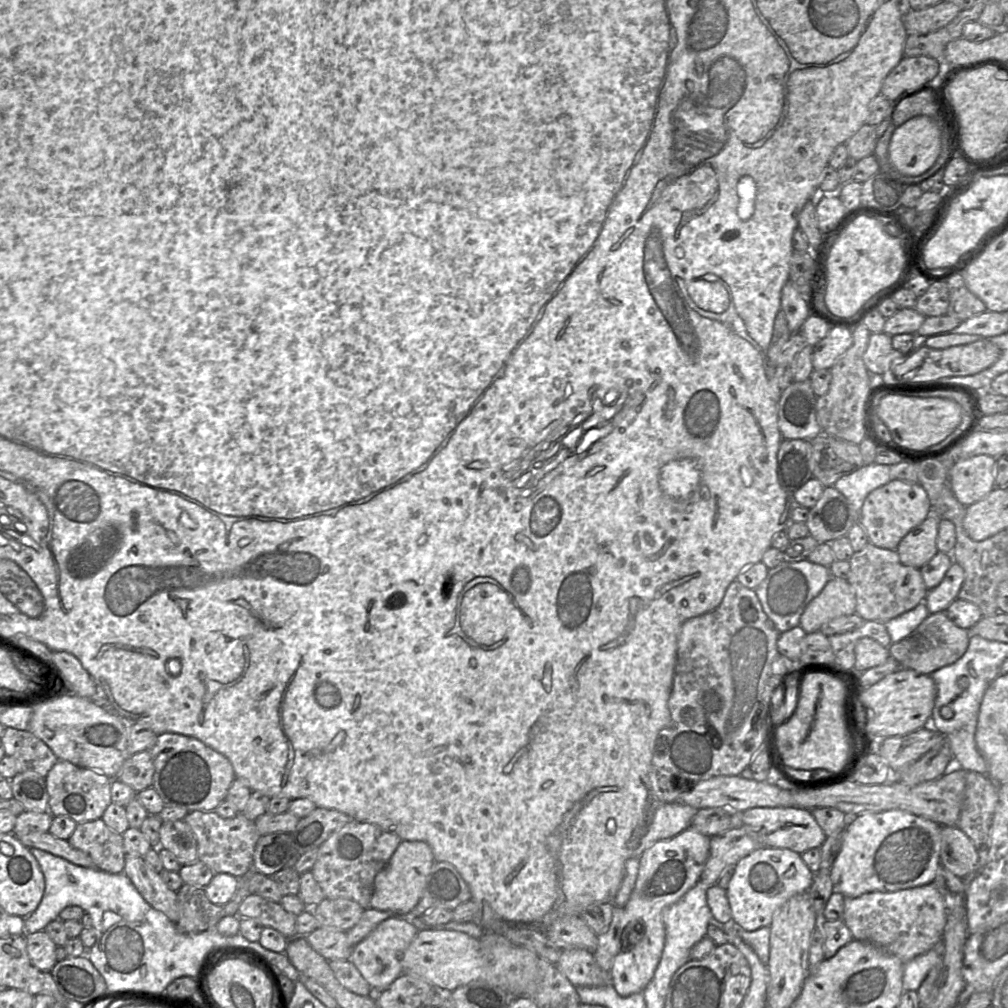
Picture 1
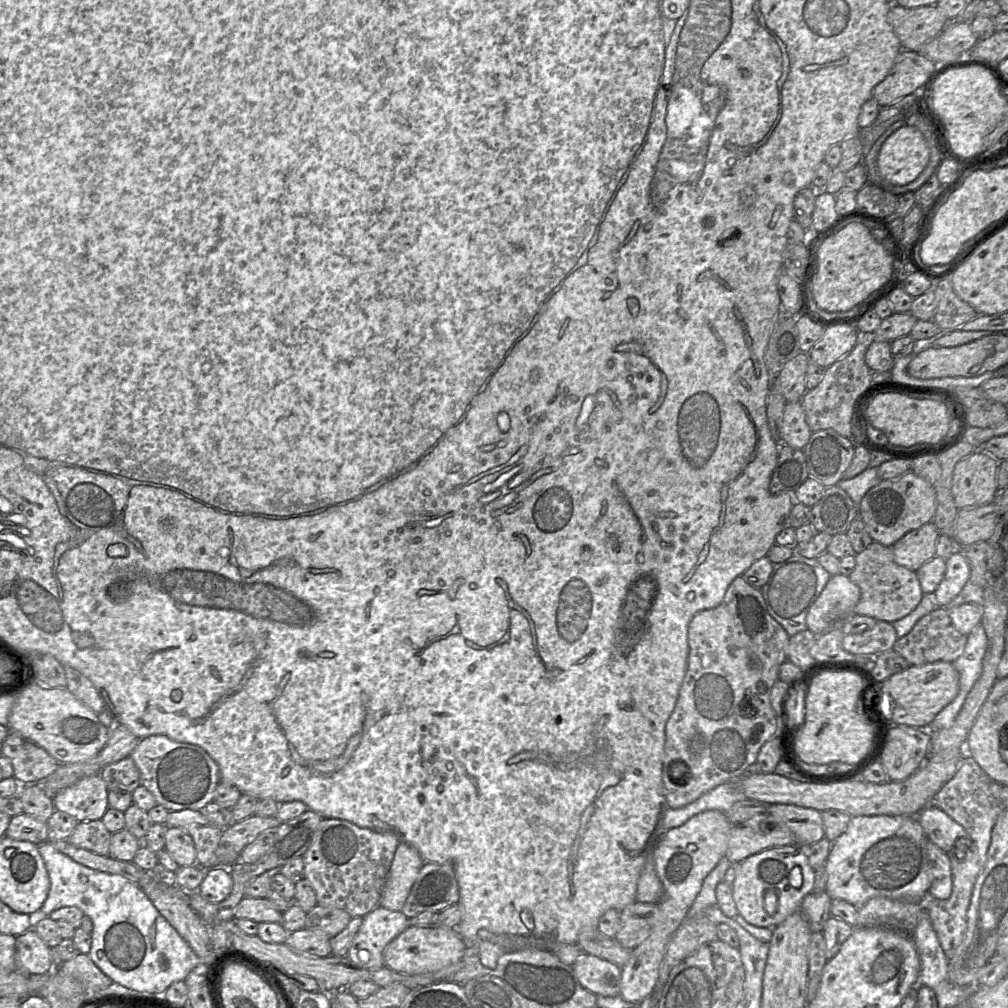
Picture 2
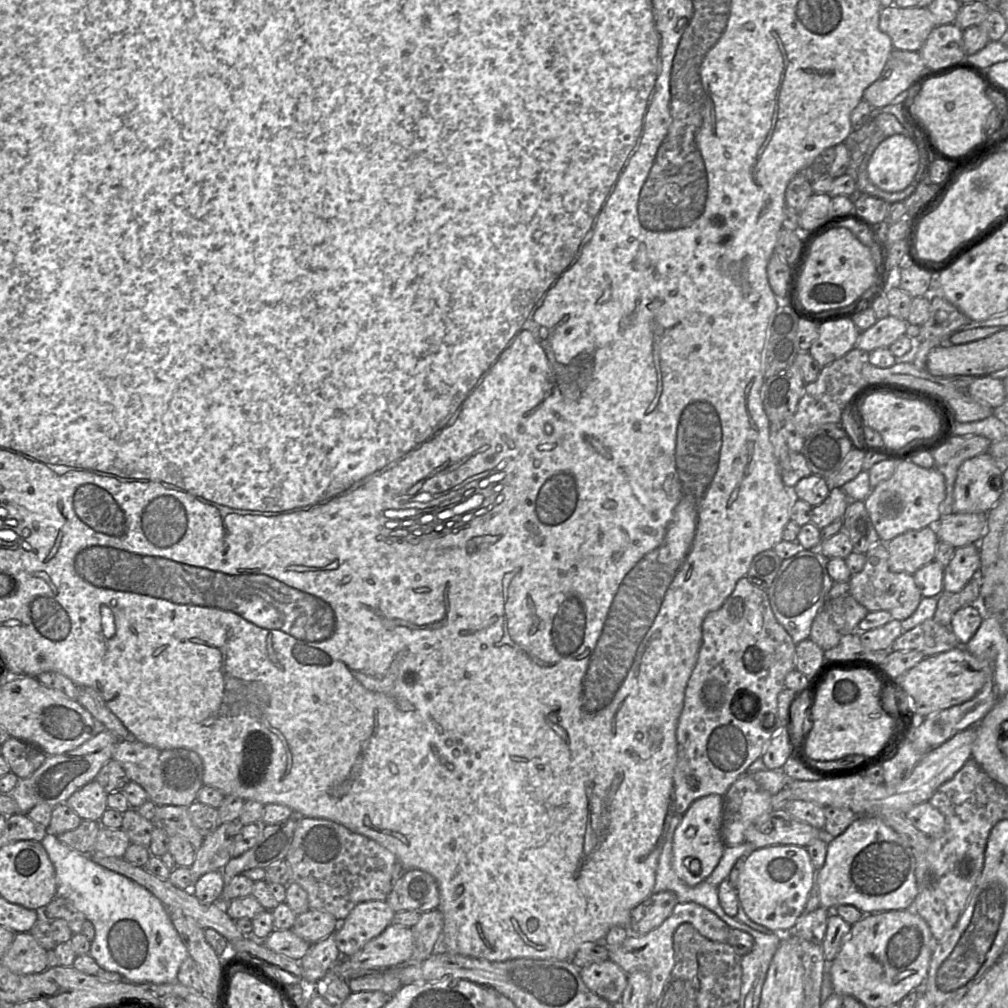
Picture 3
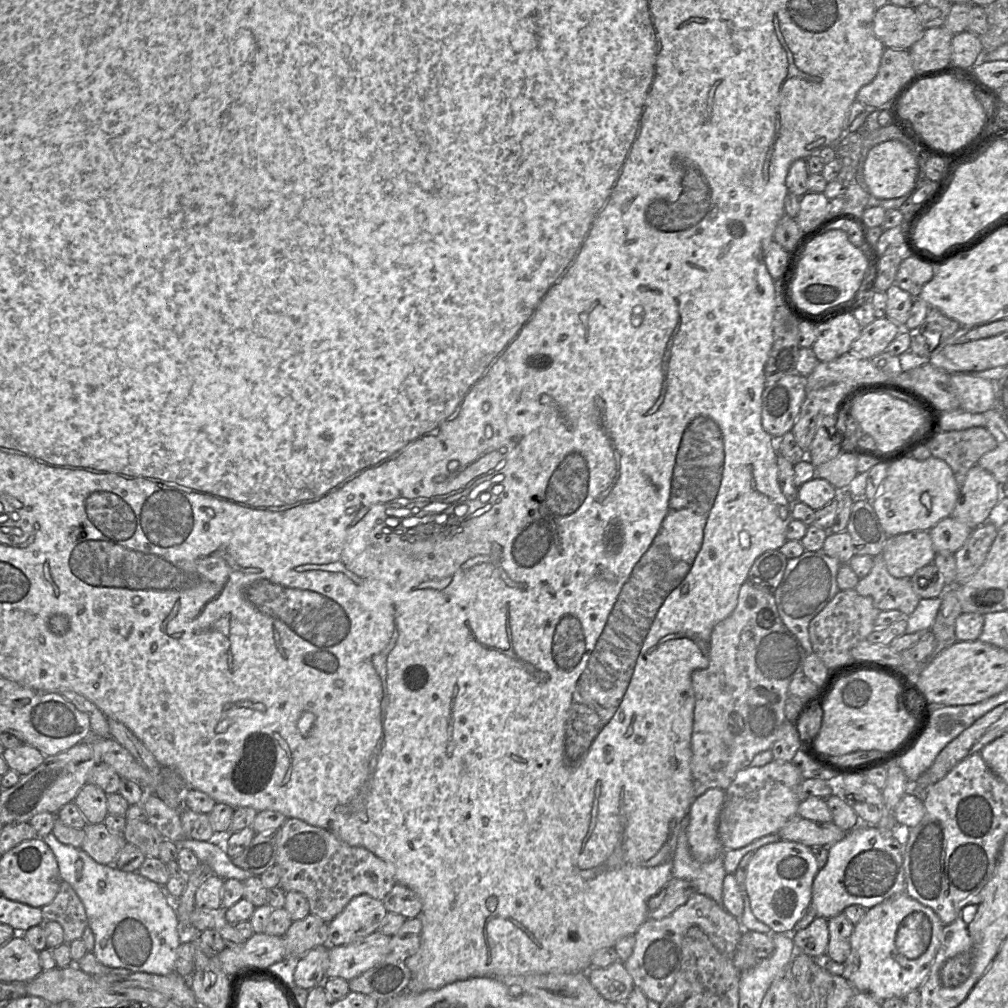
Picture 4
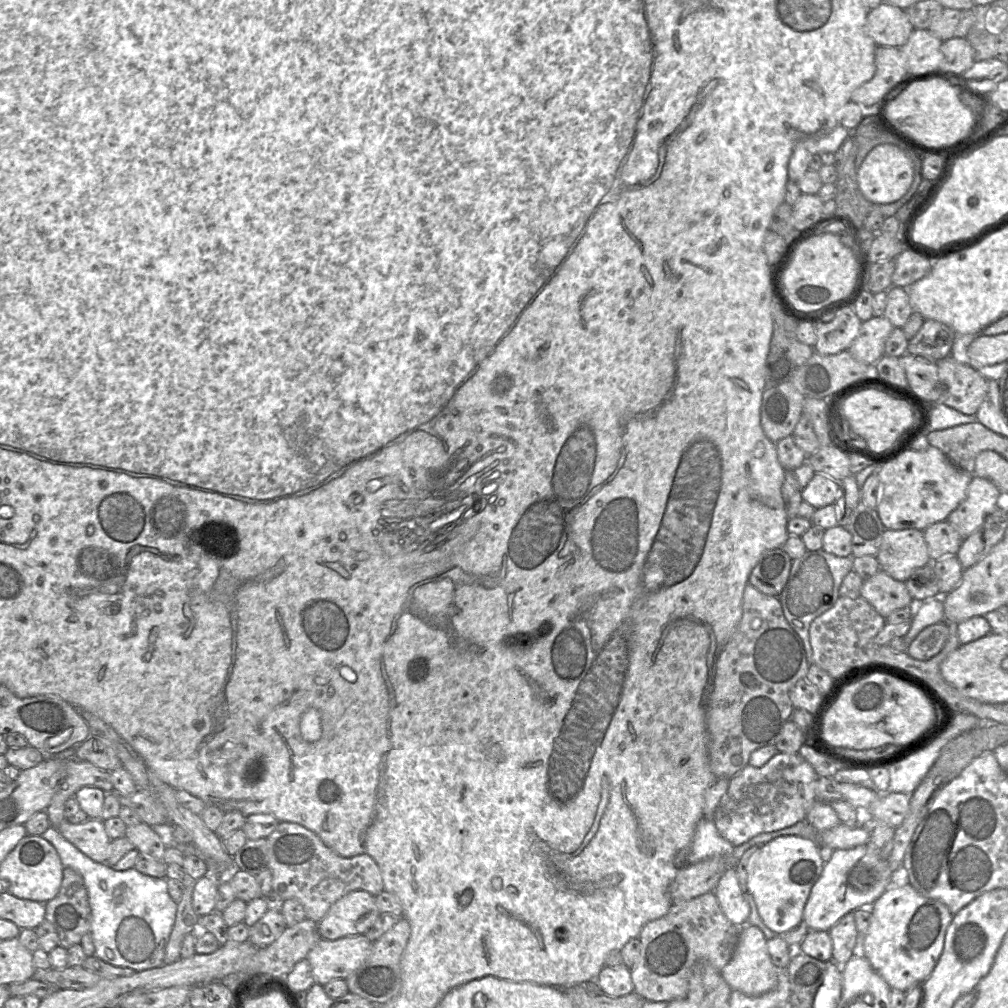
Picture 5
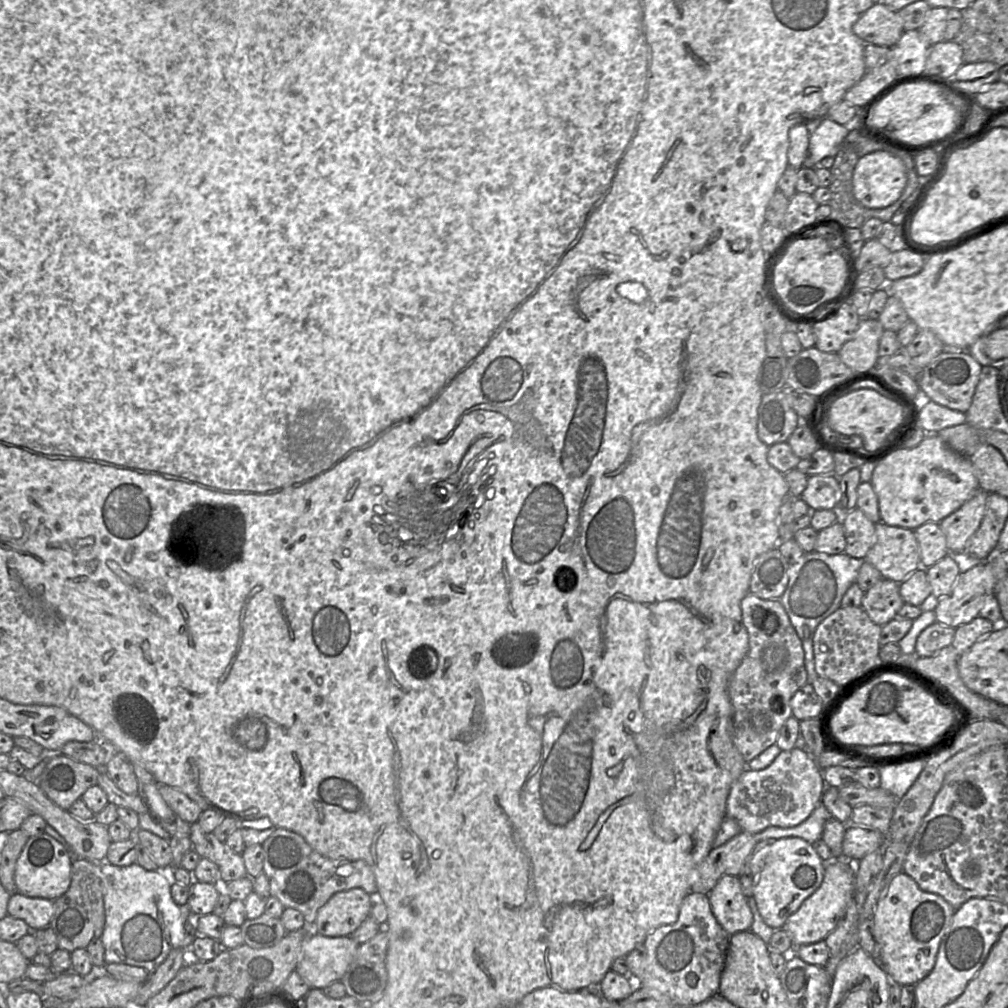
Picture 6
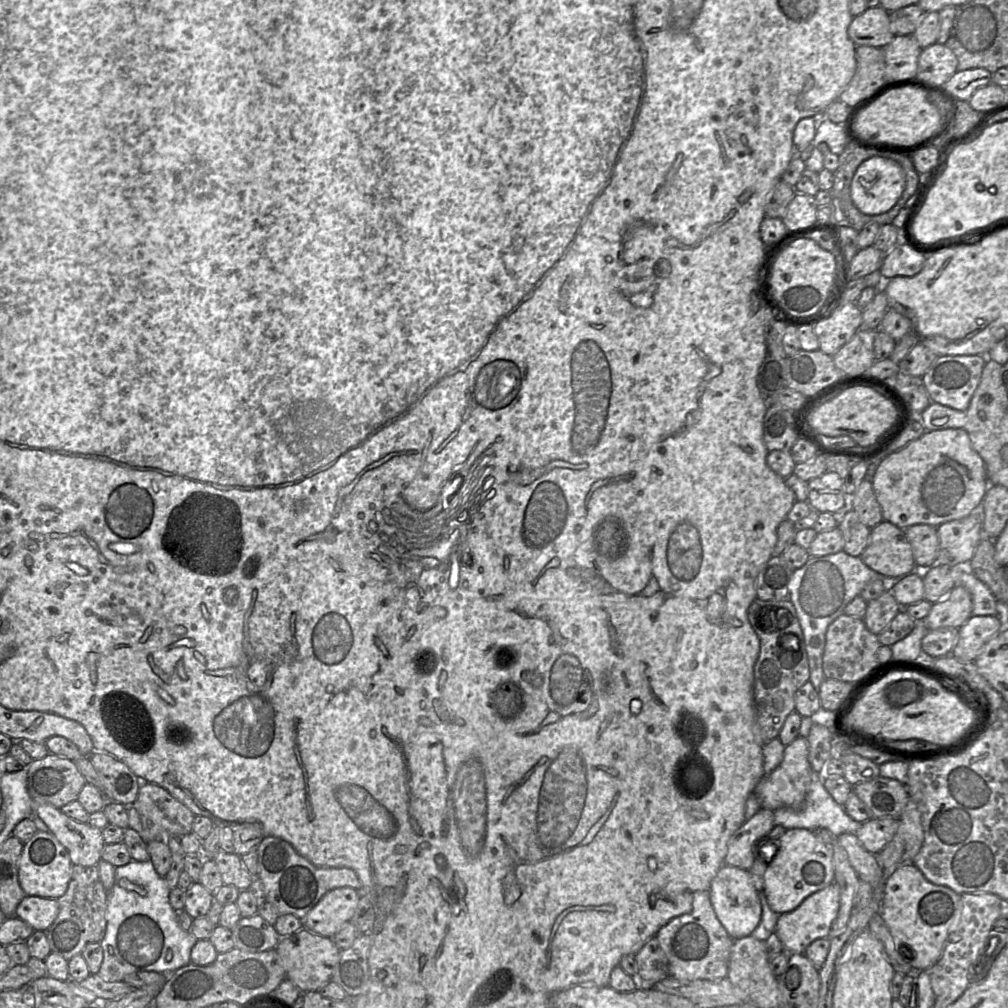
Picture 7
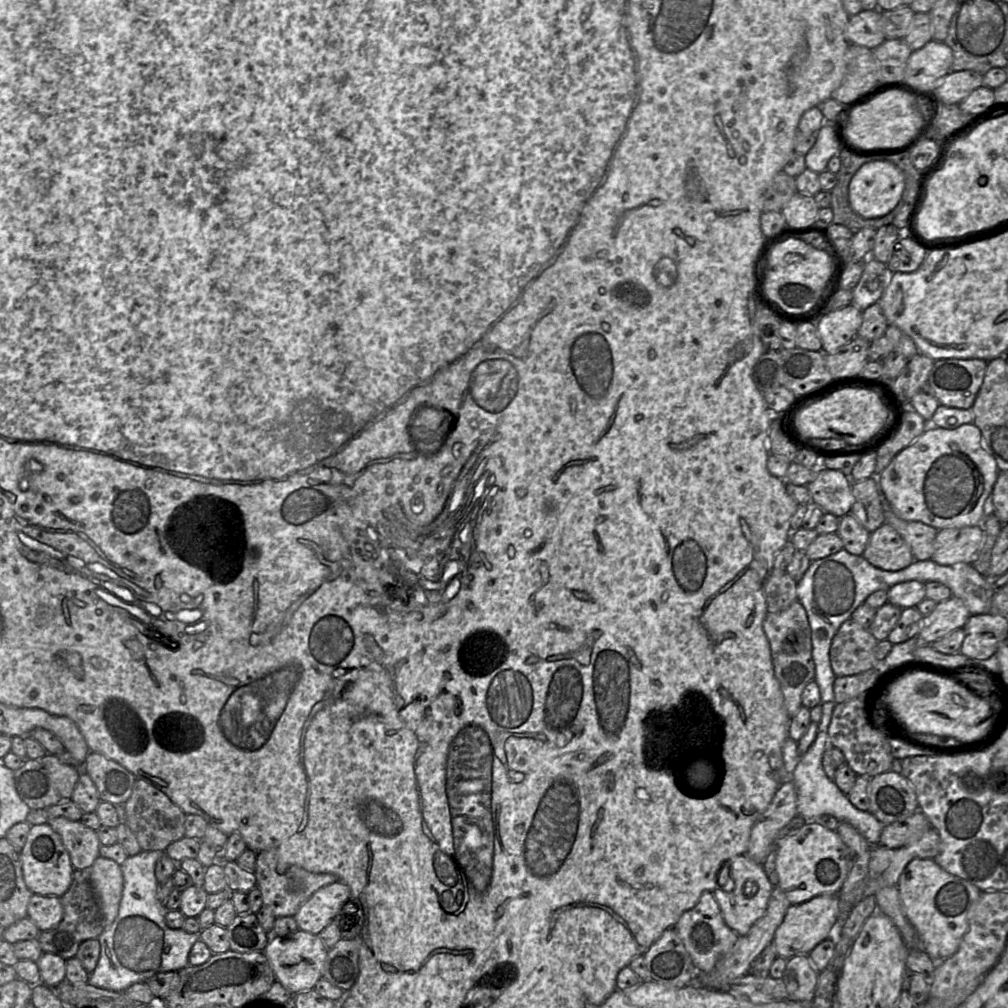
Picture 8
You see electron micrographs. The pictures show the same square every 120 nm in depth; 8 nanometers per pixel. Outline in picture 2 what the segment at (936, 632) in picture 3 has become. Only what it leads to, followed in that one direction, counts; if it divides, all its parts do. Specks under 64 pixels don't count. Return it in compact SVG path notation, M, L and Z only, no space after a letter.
M936 607L922 617L905 636L898 638L893 650L905 658L910 666L922 666L935 662L954 662L963 652L968 636L960 633L953 625L949 611Z

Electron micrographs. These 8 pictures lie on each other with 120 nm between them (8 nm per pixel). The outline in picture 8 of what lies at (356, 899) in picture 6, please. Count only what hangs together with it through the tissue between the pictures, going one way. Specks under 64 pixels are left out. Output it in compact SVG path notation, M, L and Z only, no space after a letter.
M339 880L323 886L313 893L294 915L298 928L319 934L335 919L350 898L349 886Z

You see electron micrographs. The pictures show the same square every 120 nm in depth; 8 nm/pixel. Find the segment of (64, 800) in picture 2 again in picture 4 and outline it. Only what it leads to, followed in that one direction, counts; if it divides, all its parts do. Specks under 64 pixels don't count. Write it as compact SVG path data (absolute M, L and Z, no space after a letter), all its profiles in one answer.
M86 783L73 802L88 824L103 823L108 815L107 794L95 784Z

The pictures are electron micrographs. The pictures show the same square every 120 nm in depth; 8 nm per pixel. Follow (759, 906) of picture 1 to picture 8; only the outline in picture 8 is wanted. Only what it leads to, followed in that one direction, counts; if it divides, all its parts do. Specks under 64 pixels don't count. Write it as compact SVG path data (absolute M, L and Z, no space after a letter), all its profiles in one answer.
M807 821L799 829L777 839L776 846L780 846L780 855L775 858L777 886L784 892L791 905L801 904L823 894L838 894L841 890L851 868L851 857L849 849L836 831L823 827L817 821Z

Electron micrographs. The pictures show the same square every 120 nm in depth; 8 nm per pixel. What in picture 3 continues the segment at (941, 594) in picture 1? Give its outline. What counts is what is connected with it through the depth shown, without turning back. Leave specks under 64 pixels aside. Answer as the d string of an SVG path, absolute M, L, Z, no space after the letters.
M978 544L956 548L953 558L944 569L944 591L957 593L973 579L980 568Z

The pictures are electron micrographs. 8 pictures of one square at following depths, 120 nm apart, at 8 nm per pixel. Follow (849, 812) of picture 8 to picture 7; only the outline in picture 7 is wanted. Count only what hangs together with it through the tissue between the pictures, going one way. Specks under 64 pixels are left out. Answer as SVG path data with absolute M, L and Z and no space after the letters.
M814 774L801 808L774 811L774 824L786 830L802 828L815 831L824 828L836 837L843 833L855 834L862 825L853 820L827 792L823 774Z

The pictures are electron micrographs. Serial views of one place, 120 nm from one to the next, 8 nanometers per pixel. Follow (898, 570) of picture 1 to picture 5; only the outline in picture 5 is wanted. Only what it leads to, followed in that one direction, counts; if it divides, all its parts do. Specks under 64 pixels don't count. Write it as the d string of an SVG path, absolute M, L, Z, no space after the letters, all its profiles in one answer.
M883 570L864 581L861 596L884 618L898 609L916 605L906 583L895 580Z

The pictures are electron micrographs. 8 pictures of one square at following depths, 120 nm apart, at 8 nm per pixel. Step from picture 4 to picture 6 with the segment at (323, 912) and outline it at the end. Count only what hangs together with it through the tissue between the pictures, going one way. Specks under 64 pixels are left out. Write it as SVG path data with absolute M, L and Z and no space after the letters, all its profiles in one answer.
M276 828L262 847L263 873L269 879L270 895L278 898L284 907L299 910L307 925L313 925L318 910L337 892L357 887L369 895L377 891L374 872L364 860L327 858L291 830Z

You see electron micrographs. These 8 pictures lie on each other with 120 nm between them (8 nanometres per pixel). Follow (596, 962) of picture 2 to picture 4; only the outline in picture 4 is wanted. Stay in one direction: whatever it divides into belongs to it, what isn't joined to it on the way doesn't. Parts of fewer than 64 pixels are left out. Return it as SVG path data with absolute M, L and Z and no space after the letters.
M620 960L606 968L592 967L587 971L597 992L612 1002L625 1002L634 989L634 981Z

